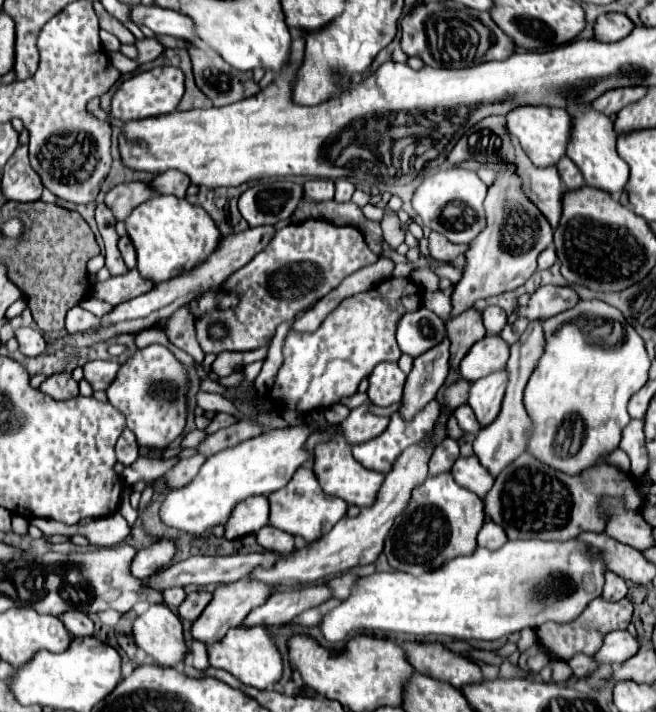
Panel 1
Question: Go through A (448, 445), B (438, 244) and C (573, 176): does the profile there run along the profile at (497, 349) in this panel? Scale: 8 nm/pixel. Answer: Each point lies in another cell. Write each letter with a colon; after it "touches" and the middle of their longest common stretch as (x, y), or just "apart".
A: apart
B: apart
C: apart

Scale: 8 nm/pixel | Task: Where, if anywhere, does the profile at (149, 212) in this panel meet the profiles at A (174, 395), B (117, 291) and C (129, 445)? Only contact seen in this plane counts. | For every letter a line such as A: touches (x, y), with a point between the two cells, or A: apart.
A: apart
B: touches (143, 277)
C: apart

